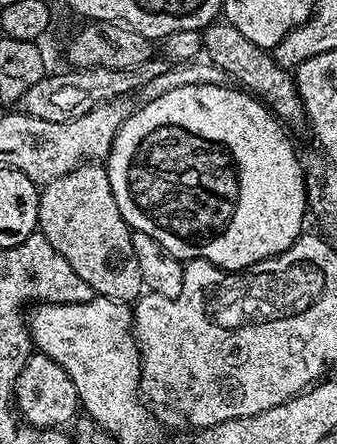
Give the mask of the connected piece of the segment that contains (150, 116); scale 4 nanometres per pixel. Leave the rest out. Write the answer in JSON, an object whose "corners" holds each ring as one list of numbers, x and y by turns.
{"corners":[[187,82,180,87,169,90,168,93,154,99,147,99,143,108,135,107,115,135,104,167,108,178,112,182,112,194,116,198,116,206,120,206,120,214,124,214,126,223,136,232,149,234,168,250,177,260,207,260,217,268,224,268,228,272,239,272,241,268,251,268,261,260,271,260,280,255,288,246,297,242,303,235,302,223,308,219,306,200,306,180,299,153,294,153,294,144,286,137,287,129,276,119,273,112,265,103,256,99,250,92,241,87,225,88,222,84,193,84]]}

